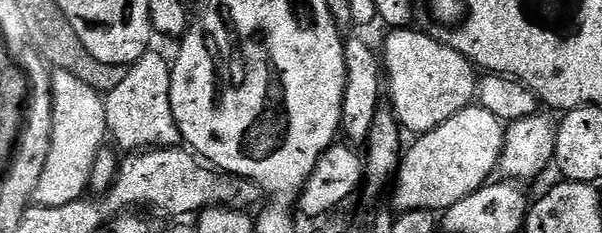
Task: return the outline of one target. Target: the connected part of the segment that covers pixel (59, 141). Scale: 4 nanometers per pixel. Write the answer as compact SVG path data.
M55 70L50 80L50 93L54 98L52 105L52 137L48 149L48 161L44 161L44 173L40 176L40 183L36 185L33 202L40 207L55 207L68 205L72 201L83 198L87 194L92 177L92 167L108 139L105 121L105 107L103 96L93 91L80 78L69 71Z

